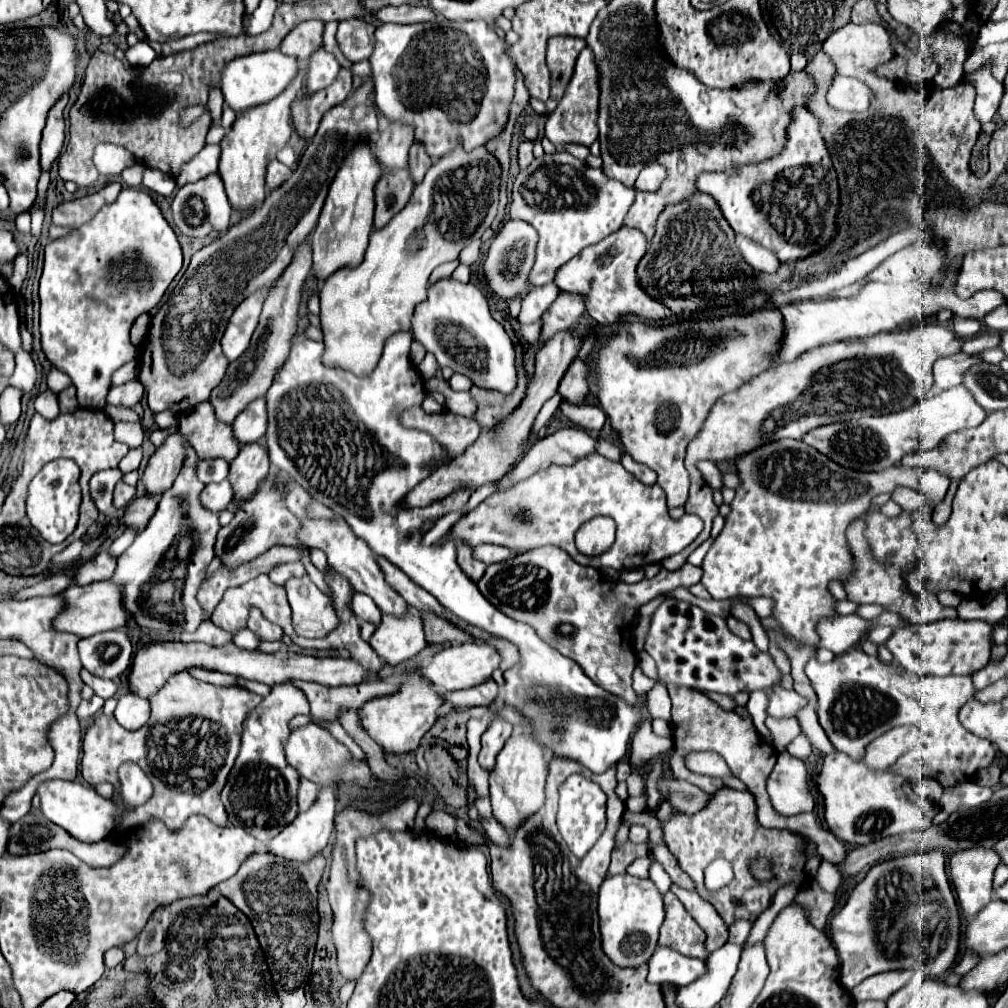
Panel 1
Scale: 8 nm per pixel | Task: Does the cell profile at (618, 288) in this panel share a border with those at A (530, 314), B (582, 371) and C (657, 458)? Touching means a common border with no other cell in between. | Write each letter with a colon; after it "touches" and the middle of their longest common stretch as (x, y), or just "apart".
A: touches (557, 286)
B: apart
C: touches (651, 323)

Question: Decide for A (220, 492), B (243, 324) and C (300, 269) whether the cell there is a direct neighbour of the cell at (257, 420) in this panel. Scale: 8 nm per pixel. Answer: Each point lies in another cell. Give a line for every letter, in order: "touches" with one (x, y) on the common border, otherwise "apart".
A: apart
B: apart
C: touches (246, 408)

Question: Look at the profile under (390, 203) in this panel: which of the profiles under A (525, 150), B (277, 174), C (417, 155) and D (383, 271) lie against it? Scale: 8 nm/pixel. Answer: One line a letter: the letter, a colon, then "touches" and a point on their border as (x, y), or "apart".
A: apart
B: apart
C: touches (410, 176)
D: touches (398, 212)

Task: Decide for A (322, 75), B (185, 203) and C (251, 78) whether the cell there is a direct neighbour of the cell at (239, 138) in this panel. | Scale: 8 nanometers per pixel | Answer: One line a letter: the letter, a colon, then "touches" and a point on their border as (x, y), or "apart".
A: touches (305, 77)
B: touches (223, 184)
C: touches (275, 97)

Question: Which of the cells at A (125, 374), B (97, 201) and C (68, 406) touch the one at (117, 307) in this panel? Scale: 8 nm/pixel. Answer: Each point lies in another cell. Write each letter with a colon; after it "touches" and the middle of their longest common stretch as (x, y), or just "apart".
A: touches (118, 369)
B: touches (99, 209)
C: touches (76, 395)

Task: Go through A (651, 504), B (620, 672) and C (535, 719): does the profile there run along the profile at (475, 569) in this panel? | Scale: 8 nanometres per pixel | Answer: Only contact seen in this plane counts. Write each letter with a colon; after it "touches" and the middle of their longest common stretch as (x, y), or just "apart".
A: touches (465, 544)
B: touches (482, 574)
C: touches (460, 567)

